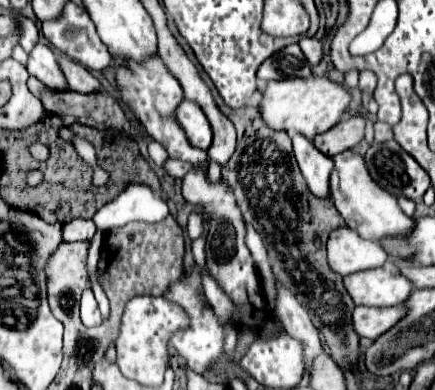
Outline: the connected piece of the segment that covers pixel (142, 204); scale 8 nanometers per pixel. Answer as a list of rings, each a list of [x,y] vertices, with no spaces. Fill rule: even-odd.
[[[128,185],[114,201],[106,203],[94,215],[98,229],[118,229],[130,221],[156,223],[168,217],[168,205],[152,193],[148,185]]]

